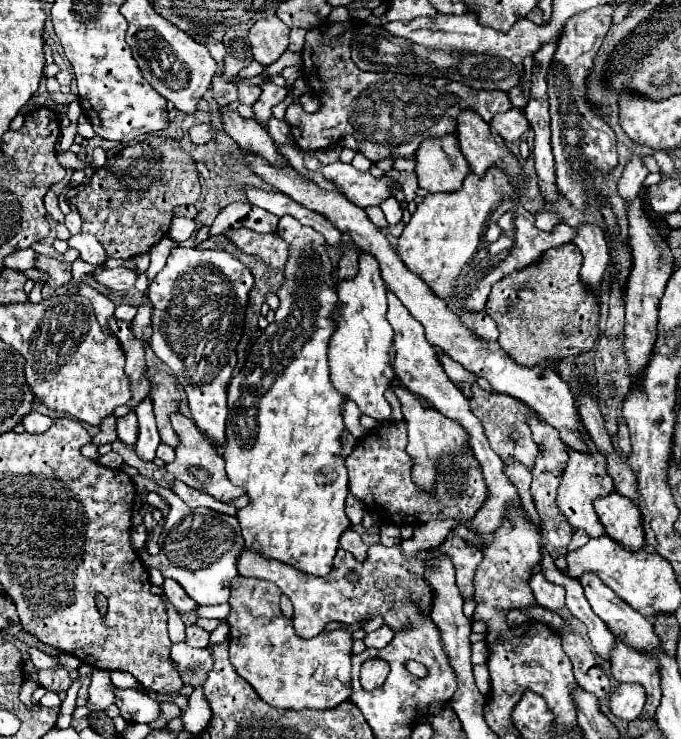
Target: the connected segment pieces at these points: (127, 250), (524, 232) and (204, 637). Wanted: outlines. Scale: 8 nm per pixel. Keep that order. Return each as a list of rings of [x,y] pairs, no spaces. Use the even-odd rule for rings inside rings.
[[[150,136],[144,142],[136,142],[126,146],[124,150],[118,150],[114,158],[110,158],[100,170],[96,170],[90,182],[76,196],[70,198],[70,204],[76,206],[82,218],[82,232],[94,234],[102,242],[110,258],[126,260],[150,252],[150,248],[166,236],[174,208],[178,204],[194,204],[198,196],[200,196],[200,182],[192,158],[180,148],[176,140]]]
[[[492,166],[492,170],[488,170],[484,176],[474,176],[470,172],[468,178],[464,178],[462,188],[456,192],[426,194],[398,238],[396,252],[408,270],[424,278],[424,282],[432,286],[432,292],[448,302],[452,312],[462,314],[462,308],[468,312],[484,310],[490,288],[498,280],[510,272],[530,266],[530,262],[548,248],[560,246],[562,242],[572,242],[574,236],[576,230],[568,224],[556,226],[554,232],[540,232],[534,226],[534,214],[520,206],[504,170]],[[504,202],[510,202],[512,206],[514,226],[510,232],[498,230],[496,236],[488,236],[494,226],[492,222],[496,220],[496,206],[502,206]]]
[[[194,624],[186,626],[186,644],[194,646],[194,648],[208,648],[208,638],[210,634]]]

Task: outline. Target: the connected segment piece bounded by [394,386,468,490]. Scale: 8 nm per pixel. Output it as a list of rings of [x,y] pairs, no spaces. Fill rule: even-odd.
[[[396,386],[394,392],[400,398],[402,414],[404,414],[406,424],[408,424],[408,448],[406,450],[414,458],[414,468],[412,468],[414,482],[420,488],[432,490],[434,488],[434,478],[436,478],[436,466],[438,466],[436,460],[442,454],[464,450],[464,446],[468,444],[468,436],[466,436],[466,432],[462,430],[462,426],[458,422],[452,422],[450,418],[442,416],[436,408],[424,408],[422,402],[418,400],[418,396],[414,396],[408,388]]]

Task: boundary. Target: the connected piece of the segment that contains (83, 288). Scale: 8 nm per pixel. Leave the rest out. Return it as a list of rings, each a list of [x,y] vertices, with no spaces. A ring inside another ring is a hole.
[[[80,284],[80,292],[78,292],[78,294],[84,296],[84,298],[88,298],[88,300],[92,302],[96,318],[100,320],[100,324],[104,326],[104,330],[110,330],[108,320],[110,320],[110,316],[114,314],[114,304],[112,304],[112,300],[110,300],[108,296],[102,296],[98,290],[90,288],[88,284]]]

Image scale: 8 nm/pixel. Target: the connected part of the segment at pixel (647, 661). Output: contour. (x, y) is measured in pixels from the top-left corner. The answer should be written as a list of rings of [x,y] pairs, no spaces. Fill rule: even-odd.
[[[616,640],[612,650],[612,676],[620,684],[640,684],[648,694],[642,720],[654,718],[660,704],[660,676],[654,658],[648,658],[634,648],[628,648],[622,640]]]

